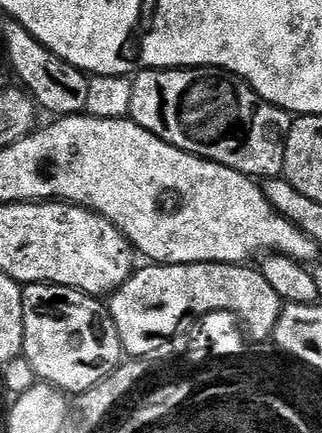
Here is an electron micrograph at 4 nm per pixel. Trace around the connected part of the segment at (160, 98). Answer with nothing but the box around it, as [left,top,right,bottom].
[130,67,294,180]

